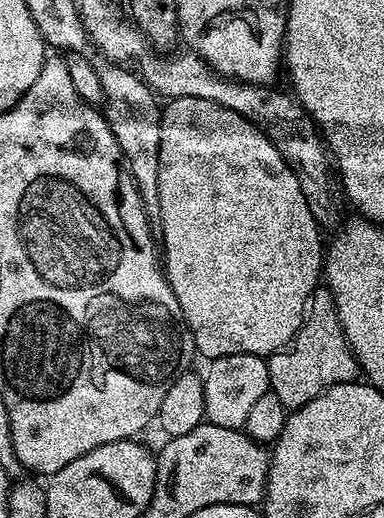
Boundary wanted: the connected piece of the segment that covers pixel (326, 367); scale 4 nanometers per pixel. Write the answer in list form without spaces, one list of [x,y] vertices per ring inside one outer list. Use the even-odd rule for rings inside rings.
[[[314,290],[305,311],[303,327],[299,329],[289,348],[267,358],[267,371],[271,381],[270,393],[275,394],[289,412],[309,404],[309,400],[321,396],[337,384],[354,382],[360,377],[359,361],[355,359],[351,345],[347,343],[341,320],[337,316],[335,298],[330,290]]]

